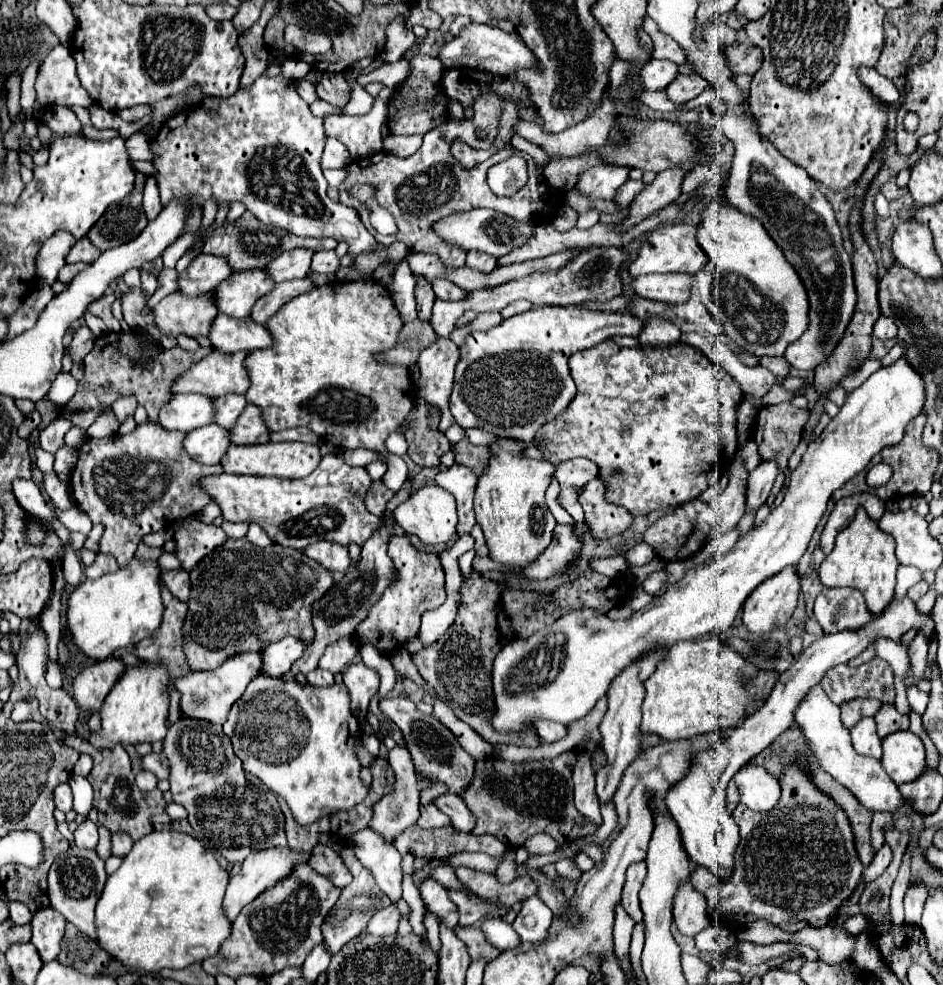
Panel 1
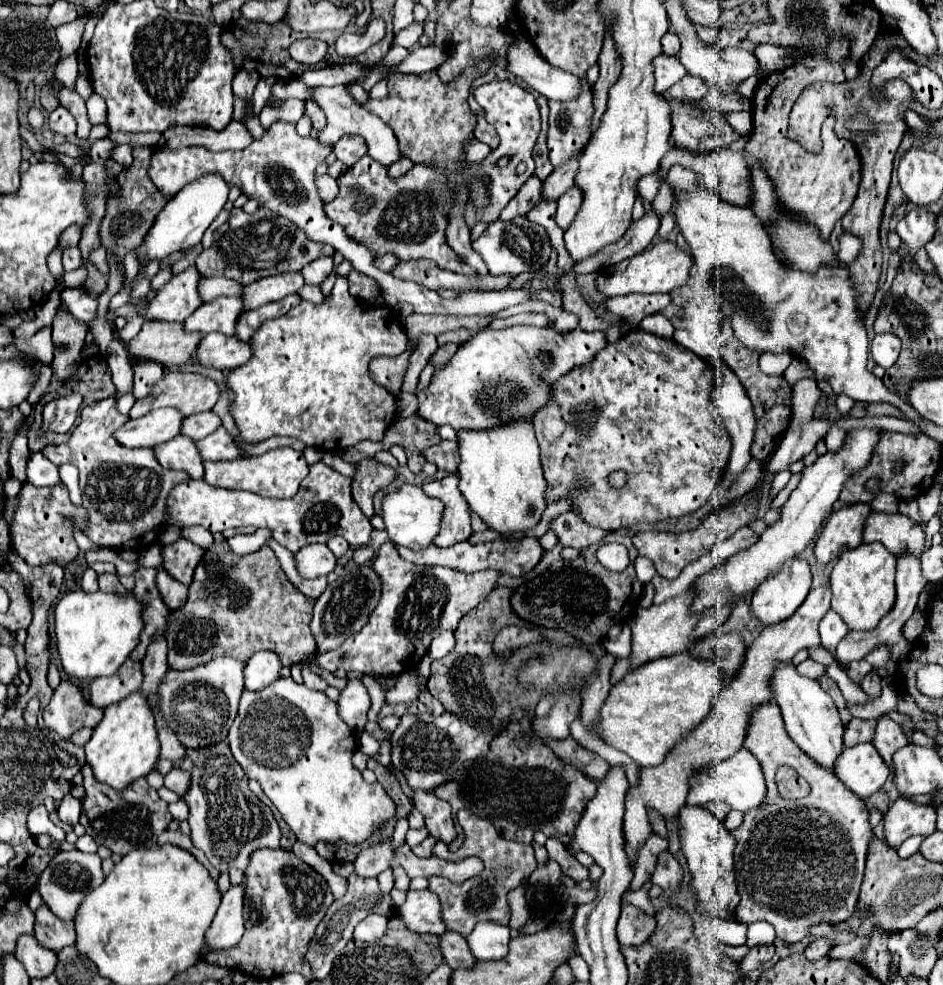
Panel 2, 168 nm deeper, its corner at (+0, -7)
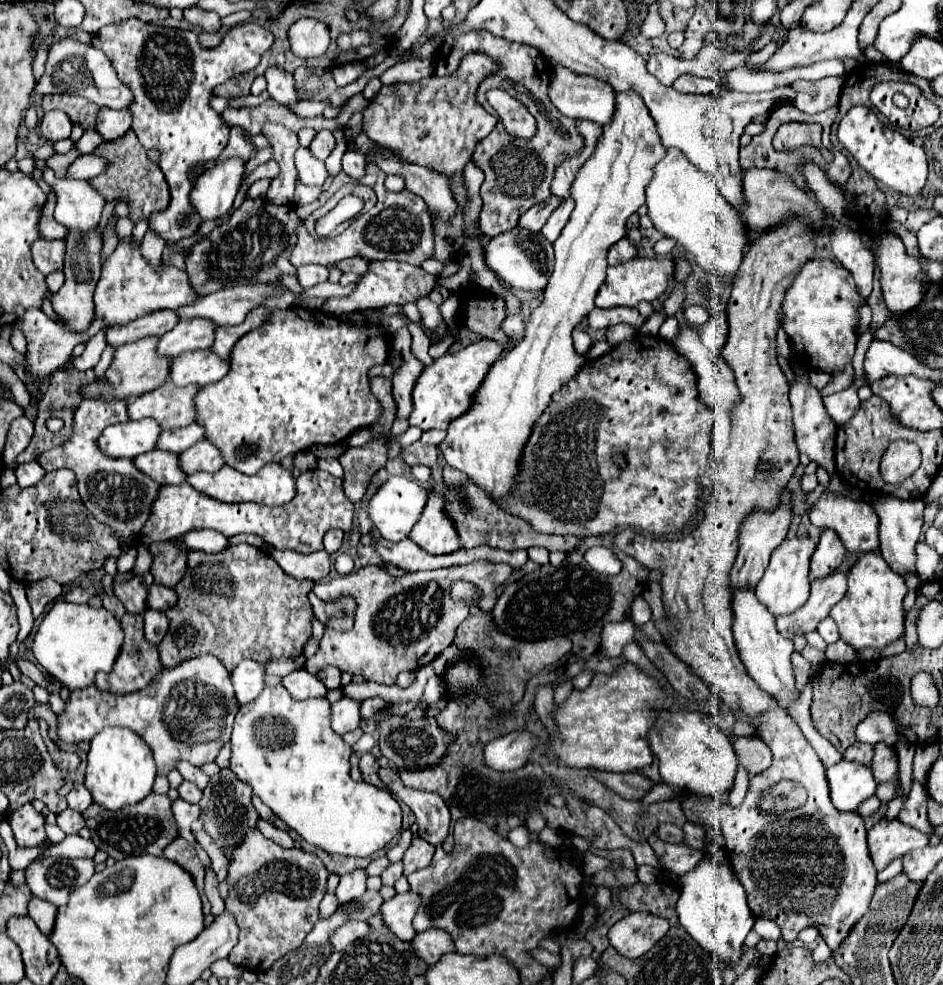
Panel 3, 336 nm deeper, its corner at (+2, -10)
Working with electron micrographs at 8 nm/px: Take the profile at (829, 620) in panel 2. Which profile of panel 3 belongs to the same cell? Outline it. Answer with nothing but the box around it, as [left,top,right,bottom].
[817,617,839,643]

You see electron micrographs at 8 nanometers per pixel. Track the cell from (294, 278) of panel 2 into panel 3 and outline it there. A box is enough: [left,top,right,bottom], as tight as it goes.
[177,285,271,325]

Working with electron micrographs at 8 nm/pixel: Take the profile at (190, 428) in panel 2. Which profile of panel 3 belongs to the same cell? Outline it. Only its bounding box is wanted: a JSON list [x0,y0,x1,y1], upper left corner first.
[157,423,205,453]

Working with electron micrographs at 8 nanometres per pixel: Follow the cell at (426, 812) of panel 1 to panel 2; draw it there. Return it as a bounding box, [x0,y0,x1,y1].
[407,827,429,846]

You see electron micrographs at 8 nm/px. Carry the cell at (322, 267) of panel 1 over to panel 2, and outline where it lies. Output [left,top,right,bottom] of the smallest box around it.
[301,256,333,284]

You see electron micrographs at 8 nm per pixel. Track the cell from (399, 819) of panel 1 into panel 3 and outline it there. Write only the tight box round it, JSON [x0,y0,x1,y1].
[335,869,367,907]

